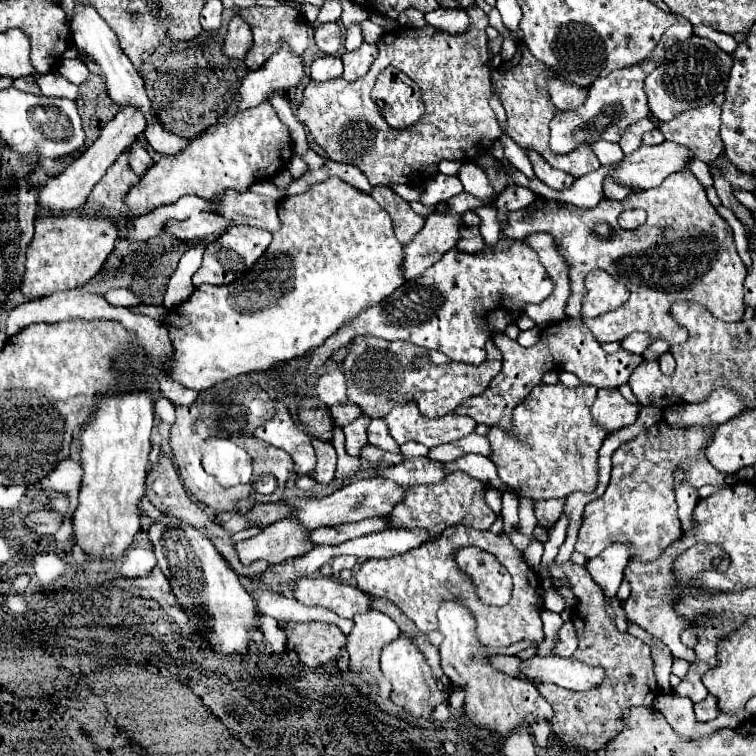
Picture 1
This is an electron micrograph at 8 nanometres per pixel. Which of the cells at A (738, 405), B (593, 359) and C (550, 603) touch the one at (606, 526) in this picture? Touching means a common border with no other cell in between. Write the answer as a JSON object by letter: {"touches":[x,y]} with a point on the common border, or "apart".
{"A":{"touches":[688,425]},"B":"apart","C":"apart"}

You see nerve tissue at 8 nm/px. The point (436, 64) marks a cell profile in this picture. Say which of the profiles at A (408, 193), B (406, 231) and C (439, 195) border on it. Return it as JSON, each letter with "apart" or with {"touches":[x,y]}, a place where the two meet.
{"A":{"touches":[405,184]},"B":{"touches":[380,184]},"C":{"touches":[430,178]}}

